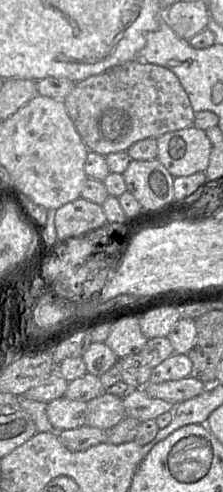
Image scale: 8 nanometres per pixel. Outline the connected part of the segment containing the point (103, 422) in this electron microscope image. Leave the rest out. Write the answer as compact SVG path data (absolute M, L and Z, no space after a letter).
M105 392L87 402L86 425L89 427L108 430L125 417L123 397Z

